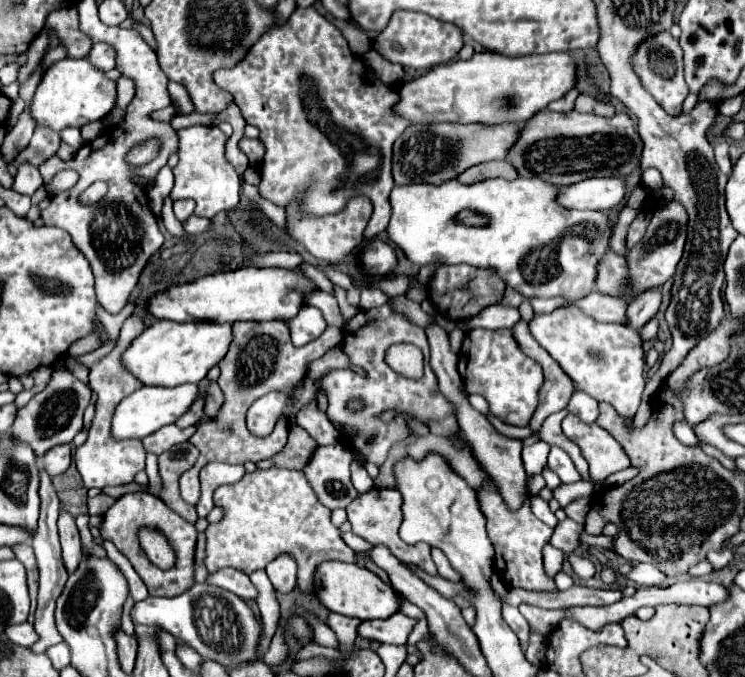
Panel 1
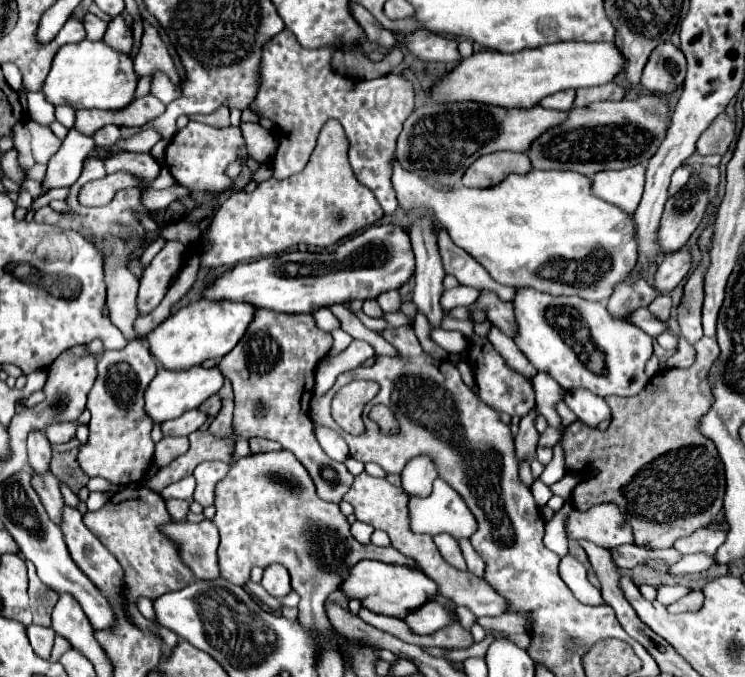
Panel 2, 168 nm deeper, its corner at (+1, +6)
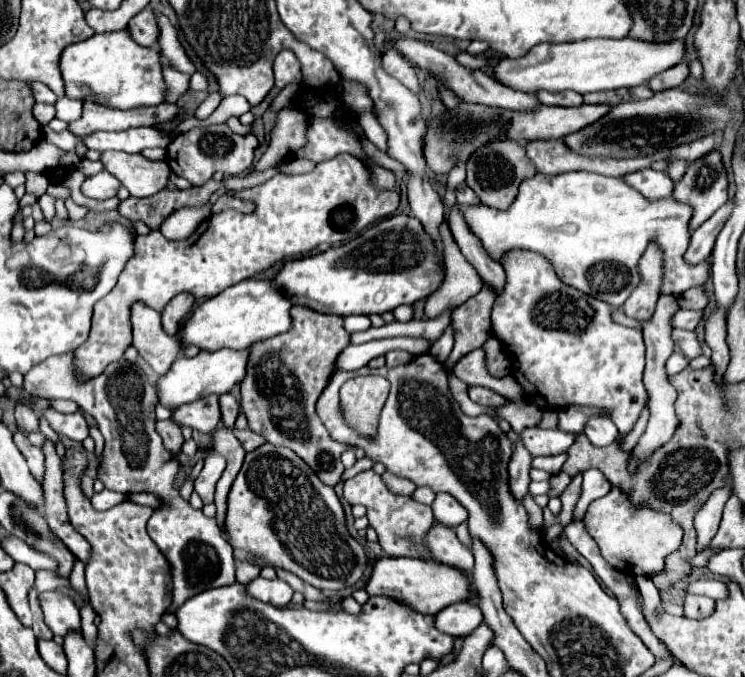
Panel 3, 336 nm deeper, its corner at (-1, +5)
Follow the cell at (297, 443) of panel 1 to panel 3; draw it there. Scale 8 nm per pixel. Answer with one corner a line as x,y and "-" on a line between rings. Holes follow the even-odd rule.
234,428
234,436
240,440
240,444
244,446
244,450
246,452
250,452
250,450
254,450
254,448
258,448
264,440
260,438
260,436
256,436
252,430
238,430
238,428

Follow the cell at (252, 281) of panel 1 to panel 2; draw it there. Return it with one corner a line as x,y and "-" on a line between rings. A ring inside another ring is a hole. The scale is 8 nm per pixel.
372,225
352,239
346,239
336,253
292,251
238,263
208,285
202,295
210,301
250,301
250,305
258,305
258,309
276,309
278,313
314,313
332,303
372,299
388,289
398,289
412,273
414,253
408,233
396,225

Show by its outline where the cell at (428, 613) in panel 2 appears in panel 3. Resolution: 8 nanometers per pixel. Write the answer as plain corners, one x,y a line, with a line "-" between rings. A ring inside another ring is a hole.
472,602
452,604
436,614
436,628
450,636
468,636
480,622
484,622
482,610

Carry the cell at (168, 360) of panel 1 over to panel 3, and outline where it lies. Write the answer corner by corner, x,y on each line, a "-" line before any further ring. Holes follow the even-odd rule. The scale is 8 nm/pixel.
248,278
234,286
228,286
218,296
208,298
202,302
186,324
180,328
182,344
184,346
198,346
200,350
244,350
250,348
254,342
268,340
276,334
284,334
292,326
290,310
292,302
272,284
272,278

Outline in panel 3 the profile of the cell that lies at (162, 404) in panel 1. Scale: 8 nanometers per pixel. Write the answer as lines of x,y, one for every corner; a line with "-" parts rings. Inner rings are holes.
214,350
214,352
200,352
194,358
178,356
172,364
170,372
160,378
158,382
158,398
168,408
178,408
184,402
194,402
208,394
226,394
232,386
240,384
246,374
246,360
248,350

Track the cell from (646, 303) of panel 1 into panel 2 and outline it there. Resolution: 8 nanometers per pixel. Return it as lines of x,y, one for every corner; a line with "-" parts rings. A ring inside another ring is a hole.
680,249
676,253
666,255
656,273
654,273
654,289
656,293
668,293
672,291
688,273
690,269
690,255
686,249

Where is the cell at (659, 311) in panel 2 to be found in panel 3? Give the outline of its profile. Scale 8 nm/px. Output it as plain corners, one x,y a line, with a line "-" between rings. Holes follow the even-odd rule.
690,288
682,296
678,296
678,304
680,308
688,310
702,310
708,304
708,294
704,288

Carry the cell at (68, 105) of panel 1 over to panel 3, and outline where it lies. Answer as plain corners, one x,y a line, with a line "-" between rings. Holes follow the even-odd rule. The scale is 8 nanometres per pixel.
116,30
94,34
88,40
68,46
60,60
62,78
66,82
66,94
80,98
80,84
88,88
92,98
106,106
128,110
138,106
158,106
166,100
166,82
162,76
160,50
144,48
136,44
130,30

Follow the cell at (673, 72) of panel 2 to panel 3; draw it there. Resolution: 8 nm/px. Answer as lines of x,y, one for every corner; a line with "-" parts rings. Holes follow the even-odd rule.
680,62
678,66
672,66
666,72
650,78
648,80
648,86
654,92
662,92
662,90
668,90
668,88
678,88
688,78
688,74
690,74
688,72
688,64
686,62

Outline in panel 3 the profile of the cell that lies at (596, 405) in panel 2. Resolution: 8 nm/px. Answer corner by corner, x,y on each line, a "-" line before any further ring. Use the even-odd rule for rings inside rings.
594,416
588,420
584,434
594,446
608,446
618,440
618,430
610,418
604,416

